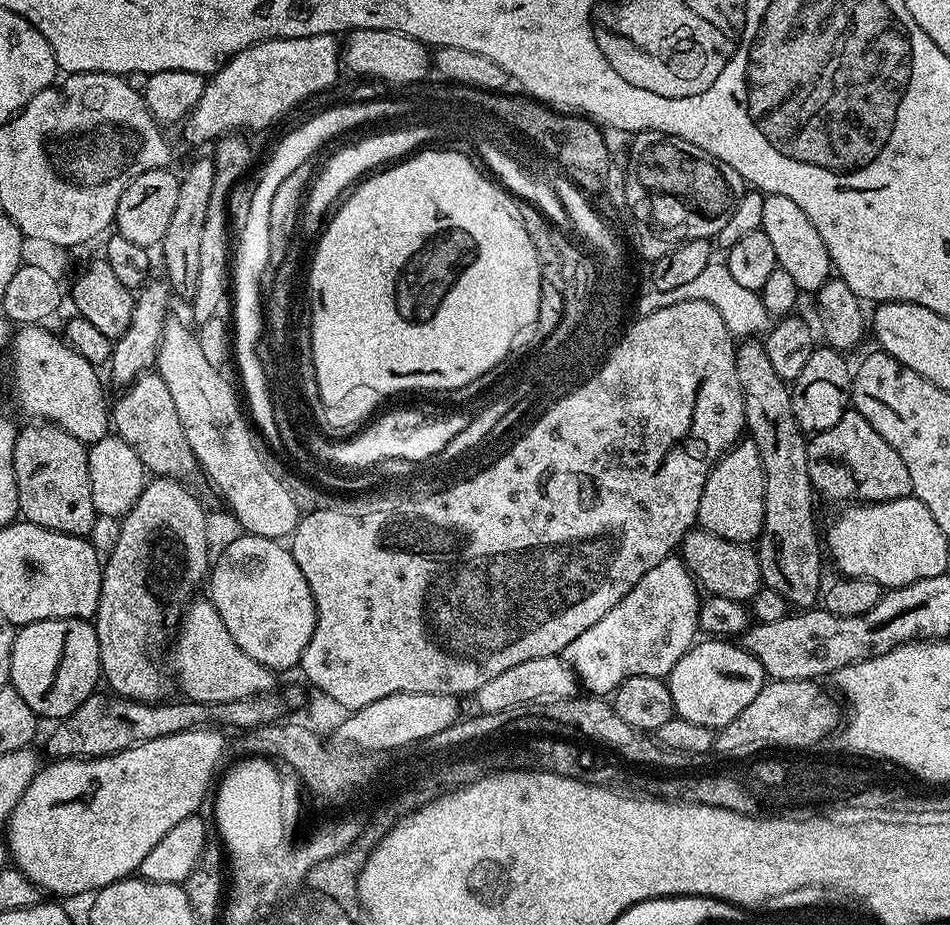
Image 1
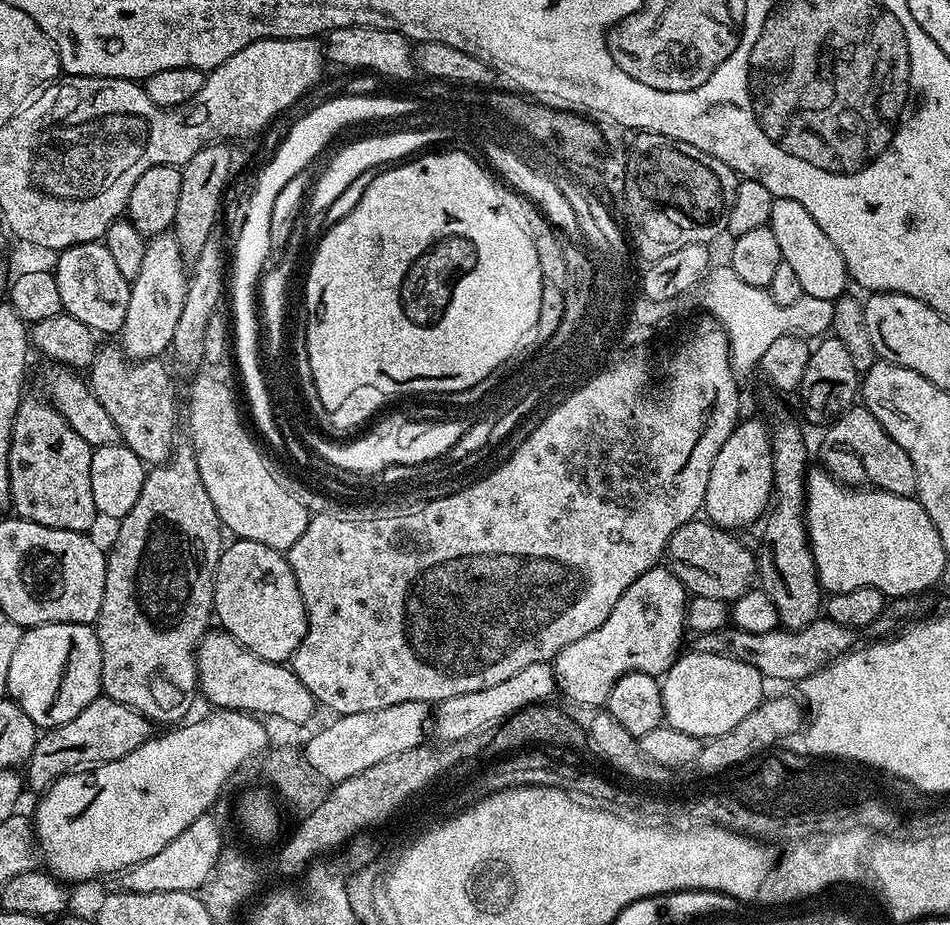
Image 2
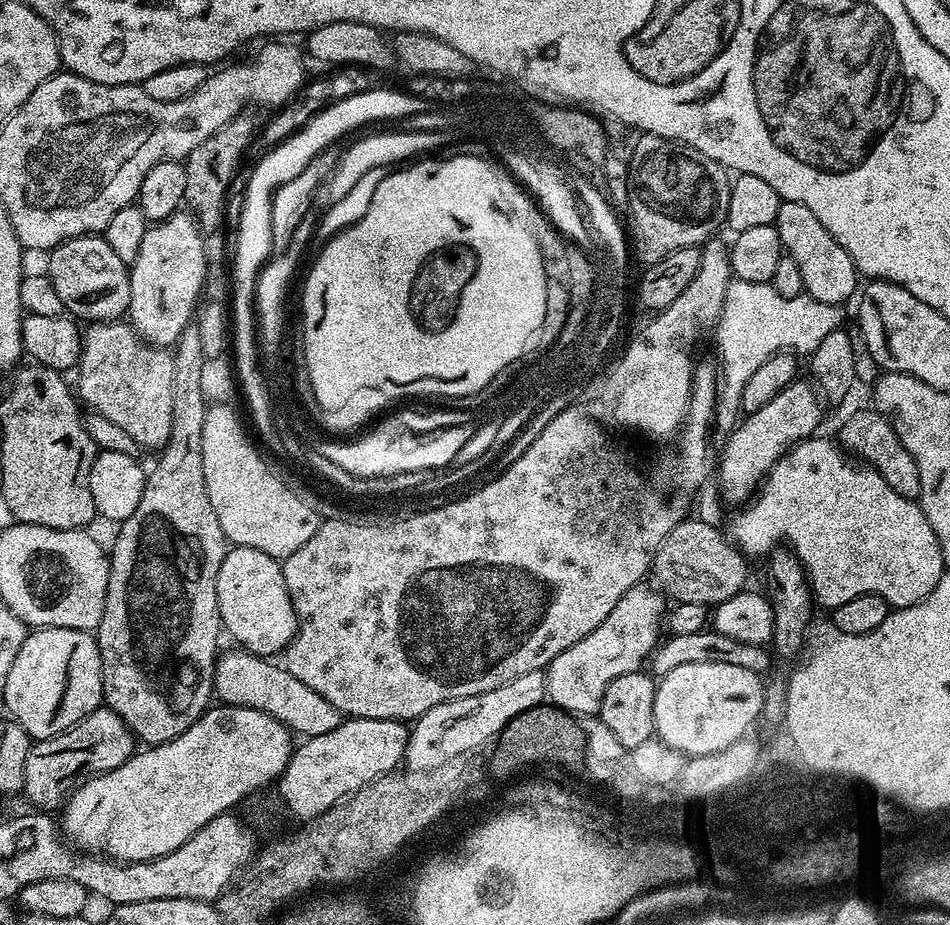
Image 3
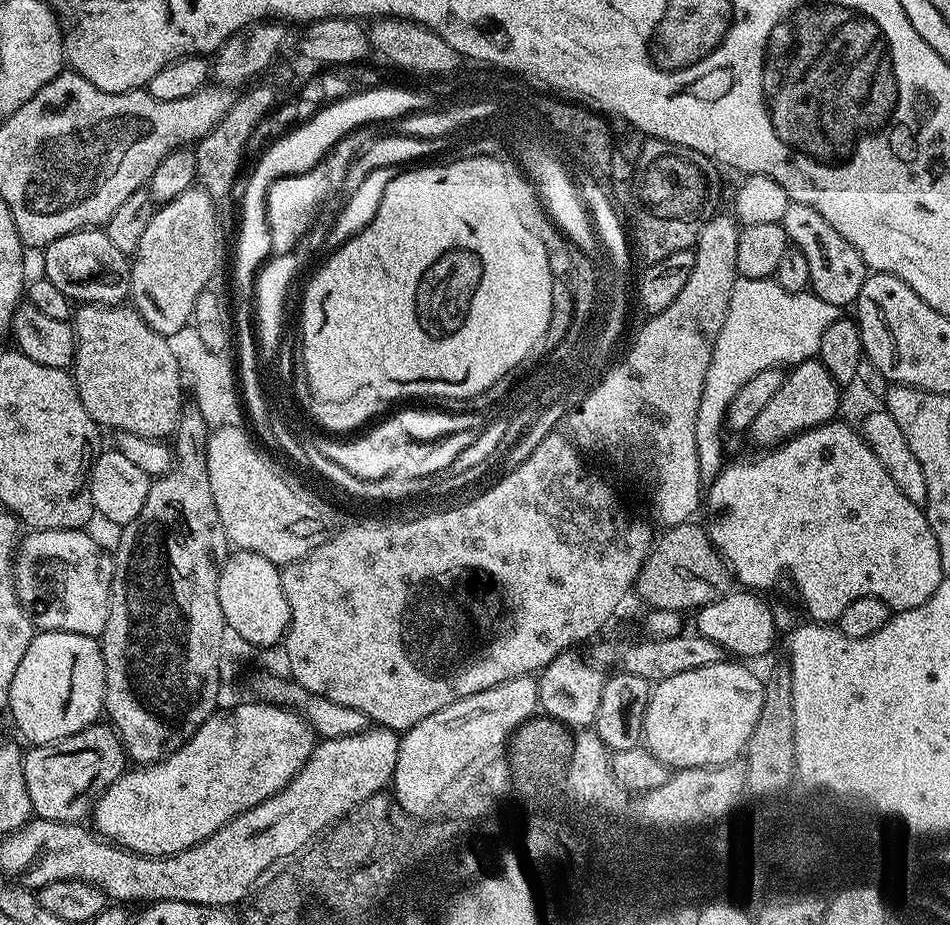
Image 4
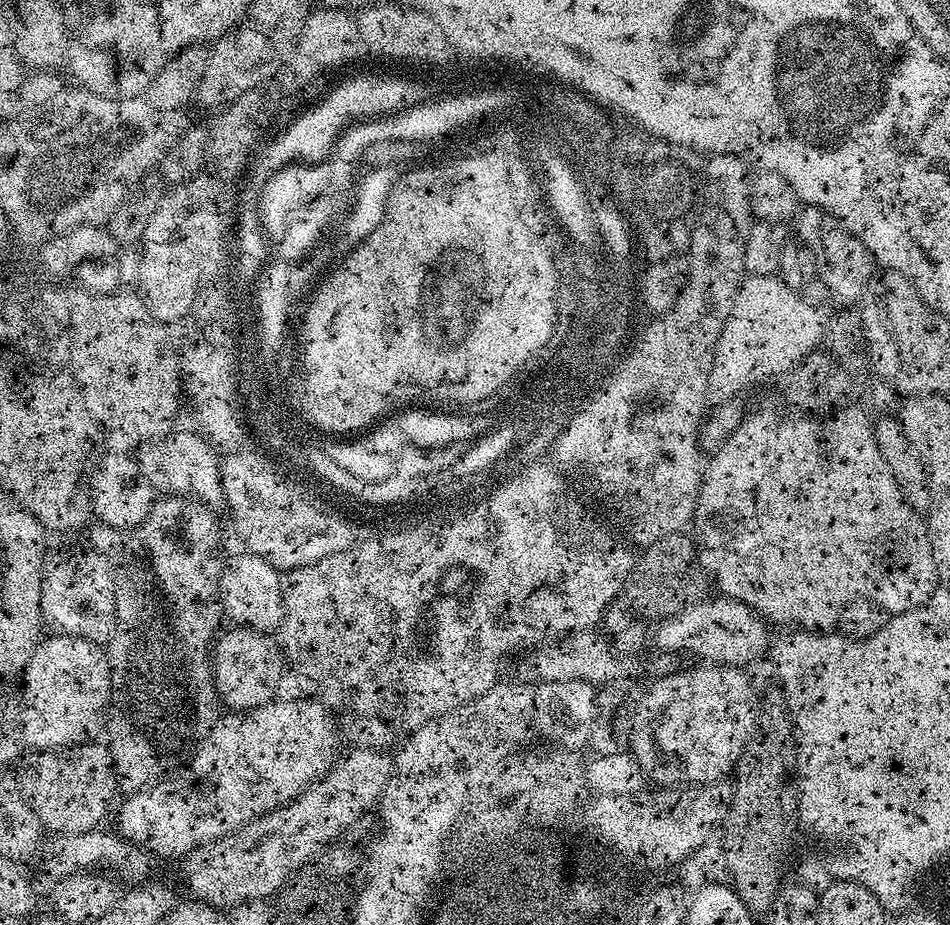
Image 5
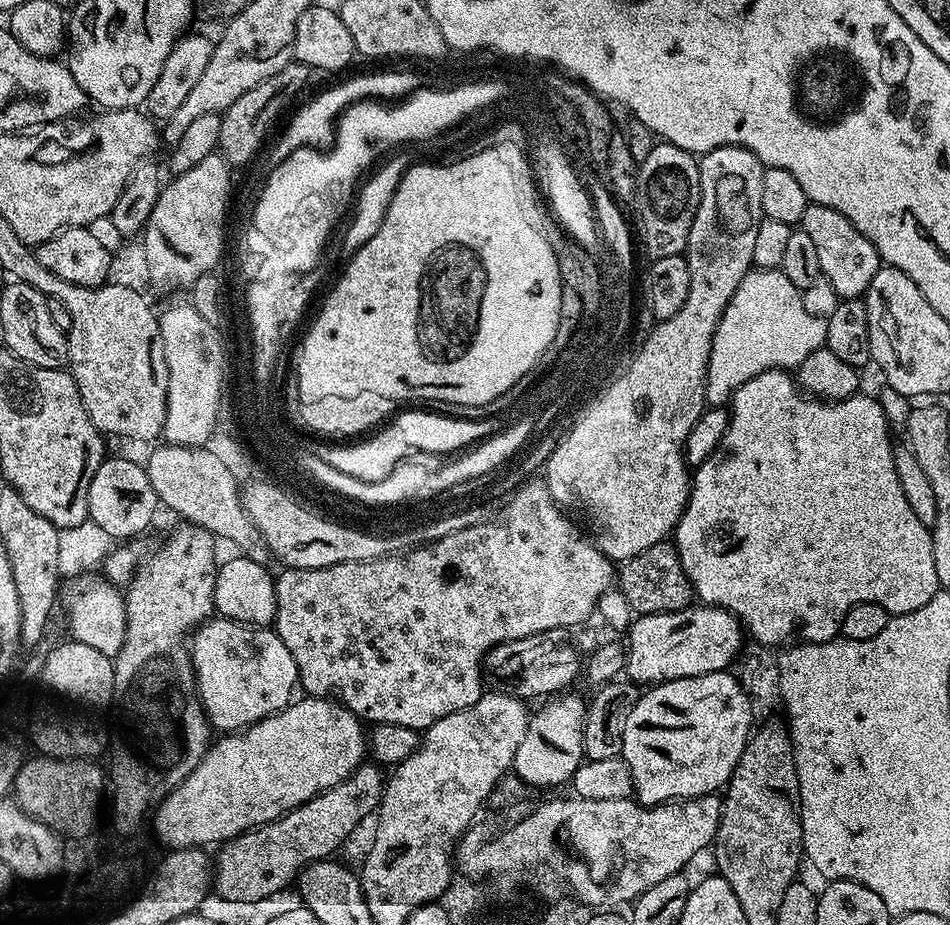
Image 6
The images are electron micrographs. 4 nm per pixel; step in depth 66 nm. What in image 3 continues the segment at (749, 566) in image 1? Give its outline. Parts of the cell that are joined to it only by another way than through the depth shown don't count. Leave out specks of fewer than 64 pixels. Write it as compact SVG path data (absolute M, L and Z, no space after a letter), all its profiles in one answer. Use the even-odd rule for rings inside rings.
M685 518L662 538L658 550L652 559L651 579L662 589L665 597L672 596L676 604L700 603L707 606L715 606L726 602L726 598L734 598L734 594L745 591L748 580L748 564L743 552L728 539L727 535L717 525L707 524L699 518Z

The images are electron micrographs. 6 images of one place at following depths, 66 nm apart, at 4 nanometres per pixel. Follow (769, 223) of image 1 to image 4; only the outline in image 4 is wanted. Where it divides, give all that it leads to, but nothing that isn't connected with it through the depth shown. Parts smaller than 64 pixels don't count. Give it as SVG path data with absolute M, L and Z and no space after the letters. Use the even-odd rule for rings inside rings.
M789 203L782 221L789 245L802 250L803 257L810 266L810 291L813 296L822 298L822 302L830 302L842 310L855 305L858 290L862 290L862 282L870 275L870 270L864 265L862 254L818 214L818 210L810 210L810 206Z

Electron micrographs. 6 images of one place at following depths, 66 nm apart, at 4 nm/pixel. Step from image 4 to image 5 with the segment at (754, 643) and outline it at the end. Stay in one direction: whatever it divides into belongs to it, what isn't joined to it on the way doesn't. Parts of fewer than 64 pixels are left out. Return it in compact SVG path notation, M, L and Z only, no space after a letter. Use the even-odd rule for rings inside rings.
M717 595L716 600L701 599L699 602L693 603L691 606L685 607L684 611L679 612L676 616L667 617L659 625L660 629L655 629L654 644L656 642L657 649L671 652L673 654L685 654L689 652L692 656L701 656L701 661L708 664L725 664L727 668L743 669L744 664L752 664L760 655L767 653L770 648L770 631L769 625L763 616L746 606L742 602L732 600L728 596Z

